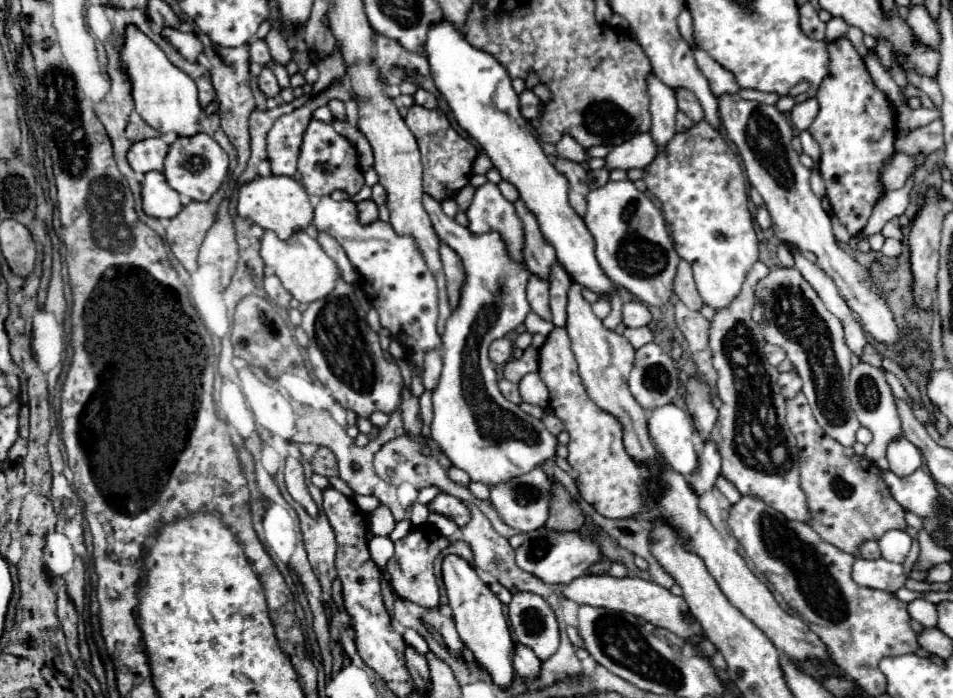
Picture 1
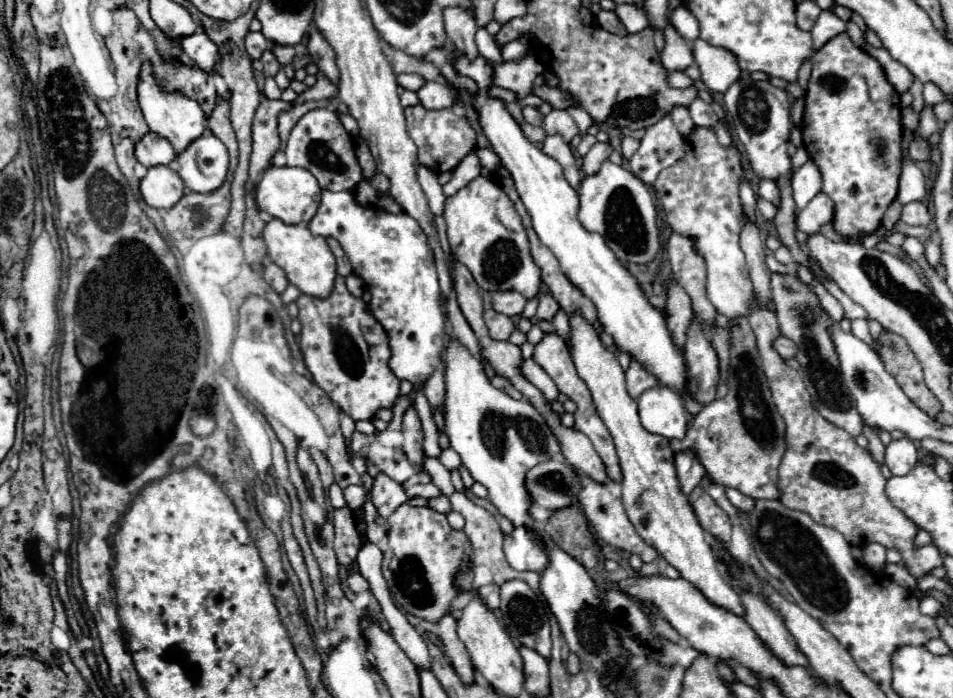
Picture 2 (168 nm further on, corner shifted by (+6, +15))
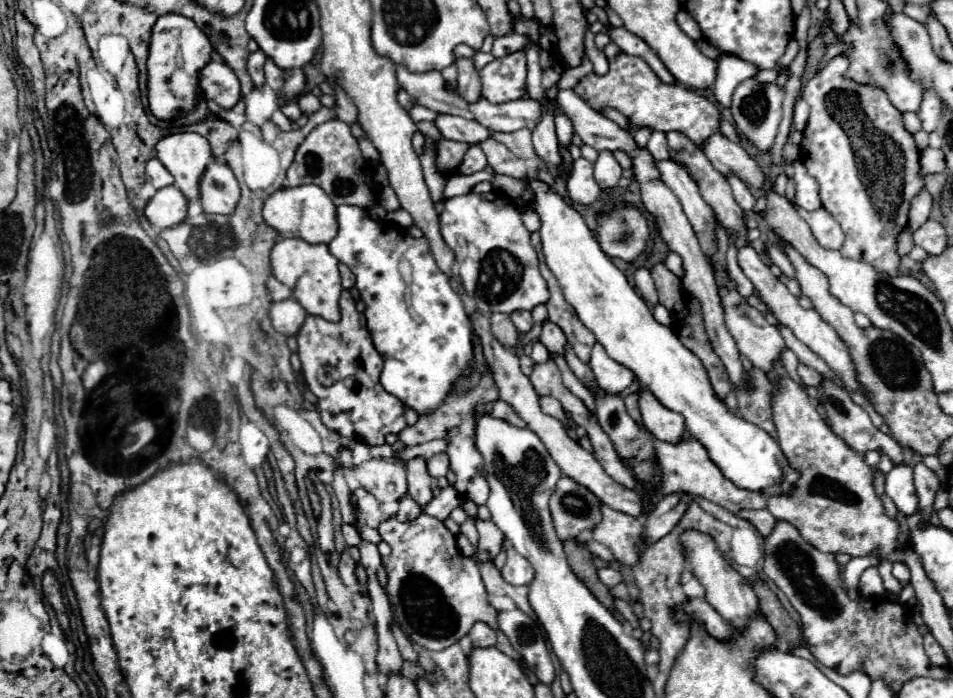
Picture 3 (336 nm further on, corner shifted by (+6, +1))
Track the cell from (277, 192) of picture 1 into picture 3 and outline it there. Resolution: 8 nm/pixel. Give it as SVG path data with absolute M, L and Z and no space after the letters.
M316 185L284 187L284 189L274 191L264 201L262 217L264 217L266 225L276 229L280 235L298 237L308 243L330 243L336 235L336 205Z

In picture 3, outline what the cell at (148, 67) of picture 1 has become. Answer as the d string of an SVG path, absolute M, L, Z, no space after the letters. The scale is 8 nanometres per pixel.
M168 133L156 143L156 157L164 163L164 167L172 173L174 185L186 195L186 197L198 197L198 181L204 171L204 167L212 161L210 143L198 135L198 133Z

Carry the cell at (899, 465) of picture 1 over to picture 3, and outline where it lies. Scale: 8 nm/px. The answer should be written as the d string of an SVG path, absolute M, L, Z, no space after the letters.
M900 463L894 465L890 473L886 473L886 495L904 515L912 515L912 511L918 511L918 497L910 465Z

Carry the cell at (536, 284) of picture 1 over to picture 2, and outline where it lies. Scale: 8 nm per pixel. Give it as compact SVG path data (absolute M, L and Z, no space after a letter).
M540 295L540 305L538 305L538 313L536 319L540 321L552 321L552 317L558 313L558 303L552 295Z

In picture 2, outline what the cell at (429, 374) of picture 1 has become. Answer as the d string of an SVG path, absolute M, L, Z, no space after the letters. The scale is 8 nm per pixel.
M436 369L428 381L424 383L424 395L428 399L428 403L432 405L432 409L436 411L444 411L444 373L442 369Z

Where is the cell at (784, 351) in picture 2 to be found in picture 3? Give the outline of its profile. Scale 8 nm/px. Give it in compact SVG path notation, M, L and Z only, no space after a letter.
M802 363L798 365L798 375L800 375L802 383L804 385L810 385L810 387L818 387L820 385L820 379L822 379L822 375L818 371L814 371L814 369L810 369L810 367L802 365Z

